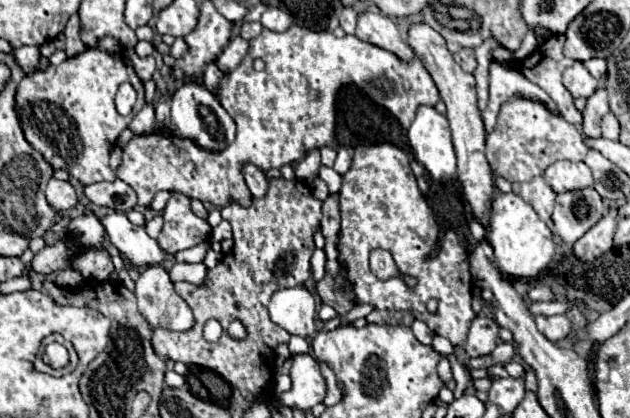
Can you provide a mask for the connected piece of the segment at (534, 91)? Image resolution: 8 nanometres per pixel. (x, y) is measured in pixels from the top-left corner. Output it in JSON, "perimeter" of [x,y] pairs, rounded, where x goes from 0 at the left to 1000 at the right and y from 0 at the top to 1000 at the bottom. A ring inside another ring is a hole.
{"perimeter":[[[781,151],[778,156],[778,242],[775,242],[775,261],[765,270],[771,318],[784,309],[790,266],[810,232],[835,232],[841,242],[854,242],[867,251],[867,261],[883,270],[879,242],[870,232],[870,222],[860,218],[854,203],[841,199],[832,179],[825,179],[819,160]]]}

